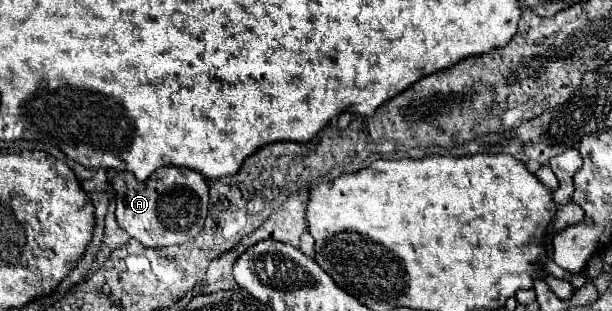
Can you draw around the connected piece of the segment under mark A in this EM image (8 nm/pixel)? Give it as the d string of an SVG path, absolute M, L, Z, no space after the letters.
M165 166L151 174L145 182L137 182L129 172L117 172L111 178L111 188L115 190L115 218L119 226L147 248L183 244L195 238L203 228L209 208L207 182L199 172L191 168Z

